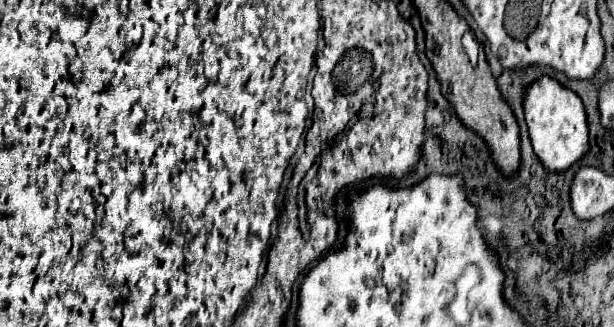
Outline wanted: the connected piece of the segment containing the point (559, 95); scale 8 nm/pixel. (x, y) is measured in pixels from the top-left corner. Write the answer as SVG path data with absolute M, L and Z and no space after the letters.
M549 77L535 81L525 95L525 121L533 149L547 173L565 173L589 153L589 129L581 99Z

